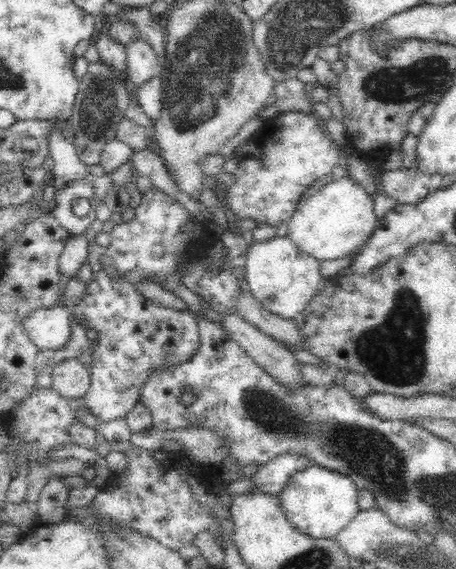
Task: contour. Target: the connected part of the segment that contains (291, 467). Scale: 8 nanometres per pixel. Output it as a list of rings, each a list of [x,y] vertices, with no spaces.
[[[283,453],[264,466],[260,466],[258,472],[253,474],[254,491],[268,495],[279,495],[279,492],[290,482],[290,477],[308,466],[312,466],[312,460],[300,453]]]

